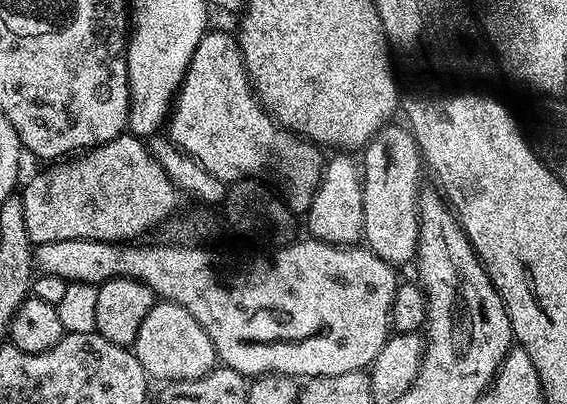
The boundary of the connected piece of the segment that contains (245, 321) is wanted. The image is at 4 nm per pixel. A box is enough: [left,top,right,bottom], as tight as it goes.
[35,238,399,378]

